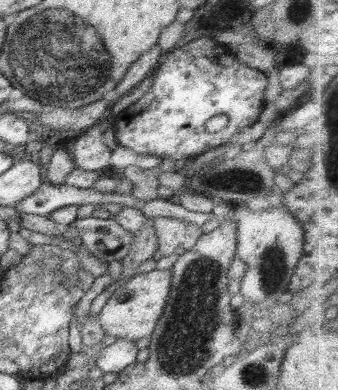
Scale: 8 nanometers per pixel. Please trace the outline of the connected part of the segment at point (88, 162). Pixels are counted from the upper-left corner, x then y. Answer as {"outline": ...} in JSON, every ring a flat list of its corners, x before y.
{"outline":[[93,126,72,141,76,168,99,171,110,167,112,151,103,143,103,130]]}

